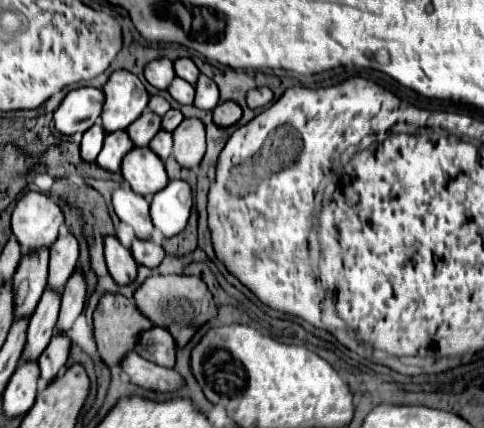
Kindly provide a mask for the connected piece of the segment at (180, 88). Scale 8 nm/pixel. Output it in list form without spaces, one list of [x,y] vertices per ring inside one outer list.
[[[174,78],[168,92],[180,104],[192,104],[192,100],[194,100],[194,86],[186,84],[186,80],[182,80],[182,78]]]

